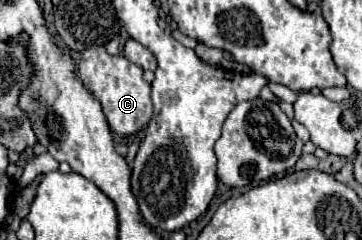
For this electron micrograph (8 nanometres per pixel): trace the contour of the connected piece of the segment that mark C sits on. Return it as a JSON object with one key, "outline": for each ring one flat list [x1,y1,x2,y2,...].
{"outline":[[89,47,81,53,77,71,85,89,101,103,113,133,121,137,129,137,147,127,153,115,153,105,149,95,151,85,143,79,143,69,139,65,131,63,123,55,109,55,105,53,103,47]]}

